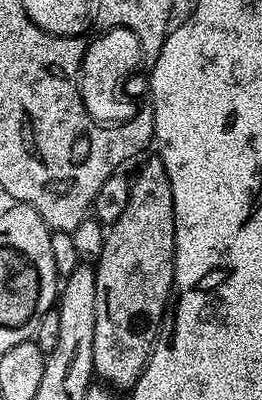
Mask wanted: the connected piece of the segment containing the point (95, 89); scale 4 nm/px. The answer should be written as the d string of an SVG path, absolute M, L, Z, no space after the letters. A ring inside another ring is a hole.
M109 28L93 35L87 41L84 60L78 73L80 101L86 106L88 117L97 124L115 126L134 119L138 114L132 91L136 88L136 75L145 63L142 42L129 28Z

